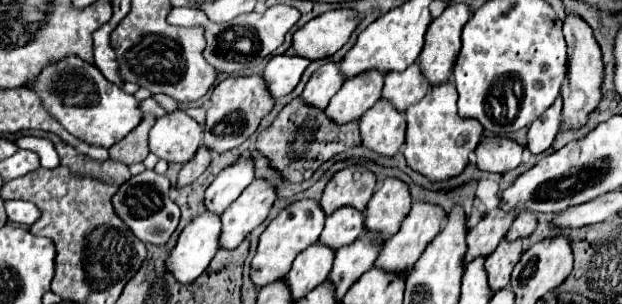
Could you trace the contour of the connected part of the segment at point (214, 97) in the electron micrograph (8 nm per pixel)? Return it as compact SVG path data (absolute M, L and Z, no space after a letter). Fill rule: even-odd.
M229 76L219 82L211 94L211 106L207 110L205 146L215 152L231 150L243 144L259 126L259 122L273 110L275 100L267 92L263 76Z

